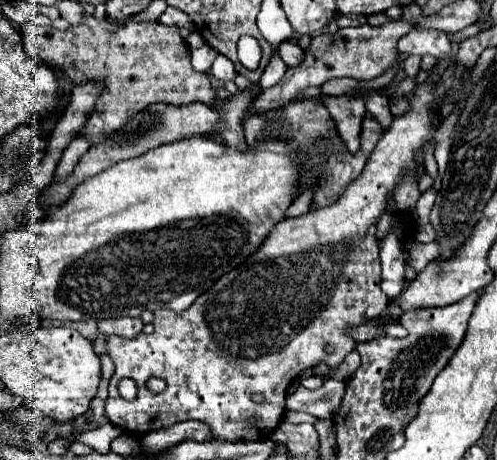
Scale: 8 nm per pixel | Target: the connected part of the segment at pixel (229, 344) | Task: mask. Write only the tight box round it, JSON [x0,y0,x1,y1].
[106,61,448,441]

